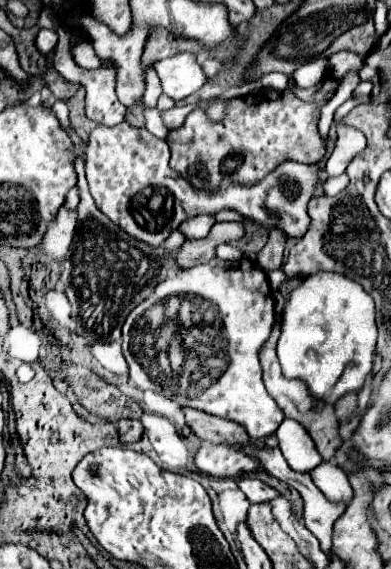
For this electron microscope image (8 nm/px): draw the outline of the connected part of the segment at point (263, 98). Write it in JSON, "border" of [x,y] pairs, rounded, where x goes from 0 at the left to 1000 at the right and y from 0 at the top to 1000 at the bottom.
{"border":[[[752,142],[737,146],[726,160],[701,160],[701,156],[665,156],[650,163],[634,163],[629,170],[604,170],[588,178],[583,199],[573,213],[542,216],[517,192],[491,195],[471,220],[450,230],[435,230],[435,293],[455,301],[471,315],[481,315],[486,325],[506,332],[568,332],[588,325],[650,325],[660,315],[675,315],[711,286],[726,286],[731,279],[762,283],[762,286],[813,286],[829,269],[834,269],[834,251],[818,244],[813,234],[813,209],[818,195],[813,188],[793,181],[772,181],[767,174],[752,174],[747,153]]]}

